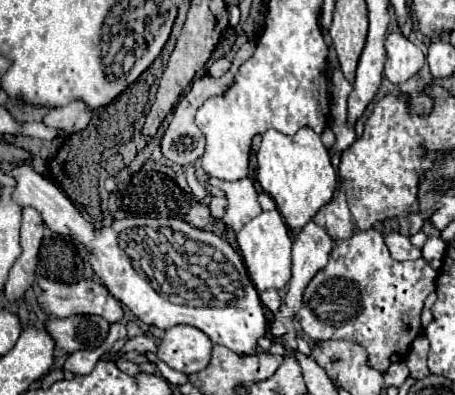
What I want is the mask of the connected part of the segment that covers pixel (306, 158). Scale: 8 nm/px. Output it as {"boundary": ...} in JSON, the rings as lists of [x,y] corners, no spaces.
{"boundary":[[[303,127],[295,135],[283,135],[271,129],[263,133],[263,141],[257,151],[257,181],[277,203],[277,211],[283,215],[285,223],[295,229],[309,223],[313,215],[331,201],[337,173],[331,167],[327,147],[311,127]]]}

